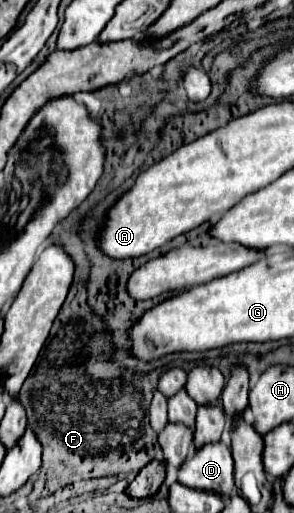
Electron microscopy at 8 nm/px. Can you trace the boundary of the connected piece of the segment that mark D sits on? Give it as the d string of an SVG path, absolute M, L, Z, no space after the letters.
M209 443L201 447L179 469L179 483L199 491L211 491L229 497L235 489L233 459L225 443Z

